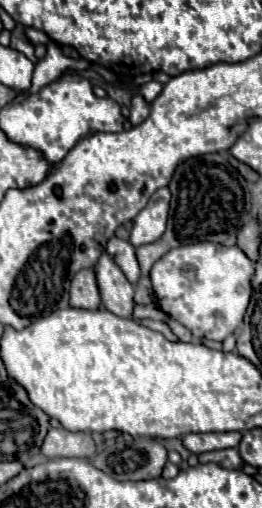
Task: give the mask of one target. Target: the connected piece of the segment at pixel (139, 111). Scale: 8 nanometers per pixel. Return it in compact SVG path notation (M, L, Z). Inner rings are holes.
M138 94L132 98L132 108L130 108L130 124L136 126L136 124L142 124L146 118L148 118L148 104L144 102L144 98Z

